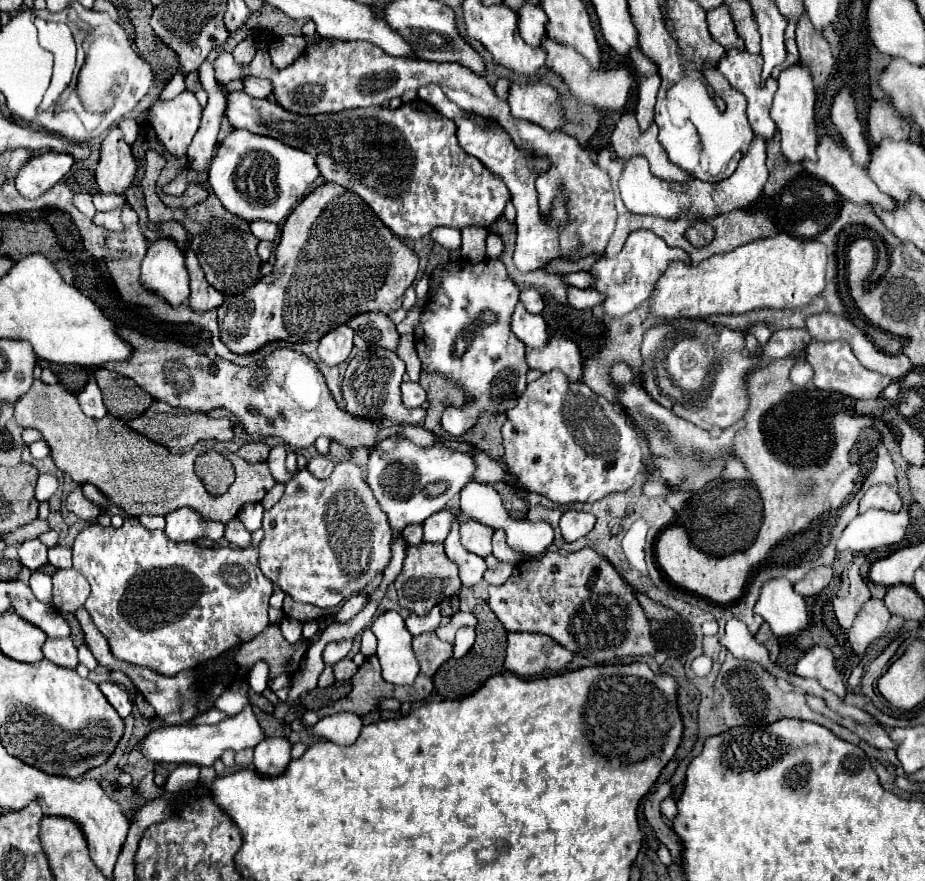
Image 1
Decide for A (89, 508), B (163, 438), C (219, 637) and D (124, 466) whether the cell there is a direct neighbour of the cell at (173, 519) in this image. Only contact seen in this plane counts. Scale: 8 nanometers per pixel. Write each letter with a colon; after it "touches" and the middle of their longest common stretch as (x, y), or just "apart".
A: apart
B: apart
C: touches (178, 541)
D: touches (197, 513)

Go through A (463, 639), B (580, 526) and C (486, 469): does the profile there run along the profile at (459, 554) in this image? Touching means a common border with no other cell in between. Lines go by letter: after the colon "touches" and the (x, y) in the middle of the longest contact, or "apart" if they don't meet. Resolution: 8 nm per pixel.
A: apart
B: apart
C: apart

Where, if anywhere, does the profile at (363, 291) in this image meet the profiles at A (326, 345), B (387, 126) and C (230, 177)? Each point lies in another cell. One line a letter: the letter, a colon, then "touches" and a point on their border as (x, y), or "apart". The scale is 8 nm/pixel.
A: touches (332, 329)
B: touches (370, 206)
C: touches (295, 206)

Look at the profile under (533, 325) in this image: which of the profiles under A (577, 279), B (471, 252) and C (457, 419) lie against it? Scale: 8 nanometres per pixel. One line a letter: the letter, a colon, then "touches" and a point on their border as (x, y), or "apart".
A: apart
B: apart
C: touches (510, 318)

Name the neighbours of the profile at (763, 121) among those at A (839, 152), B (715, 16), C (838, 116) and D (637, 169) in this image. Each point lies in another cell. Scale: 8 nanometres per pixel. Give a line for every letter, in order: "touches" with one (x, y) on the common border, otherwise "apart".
A: apart
B: touches (735, 47)
C: apart
D: touches (760, 136)

